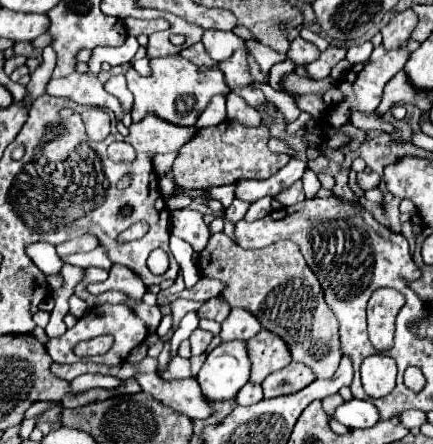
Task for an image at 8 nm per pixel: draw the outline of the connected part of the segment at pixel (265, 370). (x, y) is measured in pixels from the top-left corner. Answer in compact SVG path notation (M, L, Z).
M265 329L247 341L247 355L251 359L249 383L255 385L263 383L263 379L273 371L279 371L291 363L289 349L285 347L285 343Z

